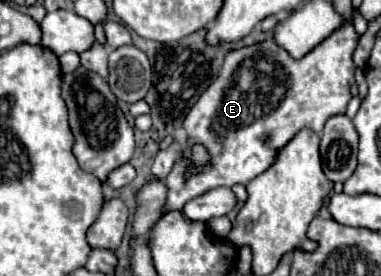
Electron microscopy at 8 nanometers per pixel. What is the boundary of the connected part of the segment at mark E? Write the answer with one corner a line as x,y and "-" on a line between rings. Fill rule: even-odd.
348,23
348,27
340,27
336,35
324,39
324,43
320,43
316,51
304,55
304,59
288,59
288,55
272,43
272,39
226,53
220,79
204,91
200,103
192,107
184,121
188,139
208,143
216,163
212,163
212,171
196,175
196,179
188,179
188,183
184,183
184,179
180,179
184,163
178,159
164,181
168,193
162,215
180,211
188,199
194,199
214,187
232,187
236,183
246,185
274,163
278,149
300,129
308,127
320,133
328,117
344,113
352,99
350,85
354,83
356,69
352,53
356,45
358,35
352,23

